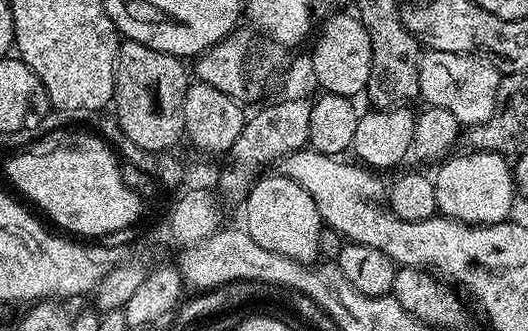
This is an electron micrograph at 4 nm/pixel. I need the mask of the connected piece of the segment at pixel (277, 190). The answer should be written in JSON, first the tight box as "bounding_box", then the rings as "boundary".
{"bounding_box":[243,172,323,263],"boundary":[[[277,172],[268,175],[254,181],[243,202],[245,230],[259,246],[274,251],[275,254],[283,254],[284,257],[295,258],[296,261],[314,263],[320,255],[319,234],[323,227],[318,207],[307,190],[293,179]]]}

